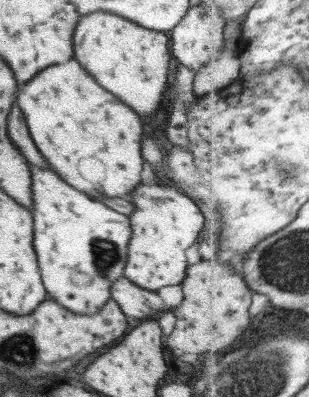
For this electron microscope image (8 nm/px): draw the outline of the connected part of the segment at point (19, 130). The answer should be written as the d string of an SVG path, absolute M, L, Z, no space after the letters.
M14 102L11 103L11 109L9 109L6 133L11 143L19 149L23 158L27 159L28 164L31 163L39 166L39 168L49 169L49 165L45 164L45 160L41 158L39 150L35 148L35 144L31 140L21 109Z

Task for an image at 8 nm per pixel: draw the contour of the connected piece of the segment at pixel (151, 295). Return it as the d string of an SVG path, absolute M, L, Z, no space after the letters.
M125 276L117 278L111 288L111 299L113 299L121 312L127 317L137 318L137 320L148 320L149 318L158 318L160 313L168 310L167 305L163 303L157 293L143 290L135 284L131 284Z

